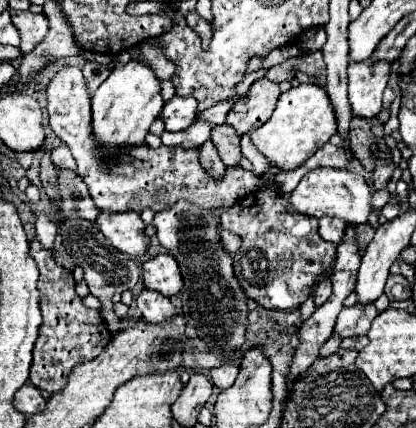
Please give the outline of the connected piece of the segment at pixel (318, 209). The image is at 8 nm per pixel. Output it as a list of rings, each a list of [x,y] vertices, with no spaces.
[[[318,167],[308,171],[302,181],[298,183],[298,187],[288,195],[288,211],[290,213],[300,213],[300,215],[308,215],[308,217],[340,217],[348,223],[366,223],[366,219],[370,217],[370,201],[372,201],[372,189],[370,185],[364,181],[362,175],[358,173],[350,173],[344,169],[332,169],[332,167]]]

